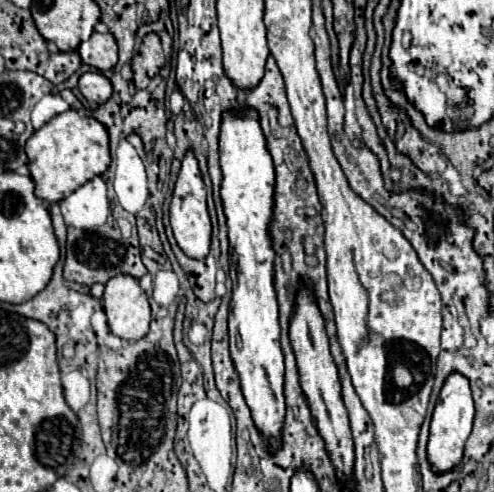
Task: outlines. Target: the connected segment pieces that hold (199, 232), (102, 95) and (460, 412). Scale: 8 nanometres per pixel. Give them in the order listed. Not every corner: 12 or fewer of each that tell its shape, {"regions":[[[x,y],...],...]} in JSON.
{"regions":[[[187,150],[171,200],[171,228],[191,258],[211,244],[207,190]],[[85,72],[79,90],[85,100],[107,102],[111,82],[101,72]],[[451,374],[433,412],[435,474],[461,464],[473,426],[467,378]]]}

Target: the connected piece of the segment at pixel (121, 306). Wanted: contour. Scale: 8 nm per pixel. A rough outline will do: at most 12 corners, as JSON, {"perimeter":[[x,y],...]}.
{"perimeter":[[133,276],[105,284],[111,332],[135,342],[149,332],[149,300]]}

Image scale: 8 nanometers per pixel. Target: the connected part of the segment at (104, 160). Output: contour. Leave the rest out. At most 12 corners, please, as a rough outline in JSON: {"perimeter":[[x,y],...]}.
{"perimeter":[[67,110],[25,152],[35,196],[61,202],[111,162],[107,130]]}

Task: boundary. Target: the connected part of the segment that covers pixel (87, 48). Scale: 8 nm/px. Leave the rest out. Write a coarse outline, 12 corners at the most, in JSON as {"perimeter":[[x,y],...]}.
{"perimeter":[[93,32],[79,46],[83,64],[107,72],[117,64],[117,42]]}

